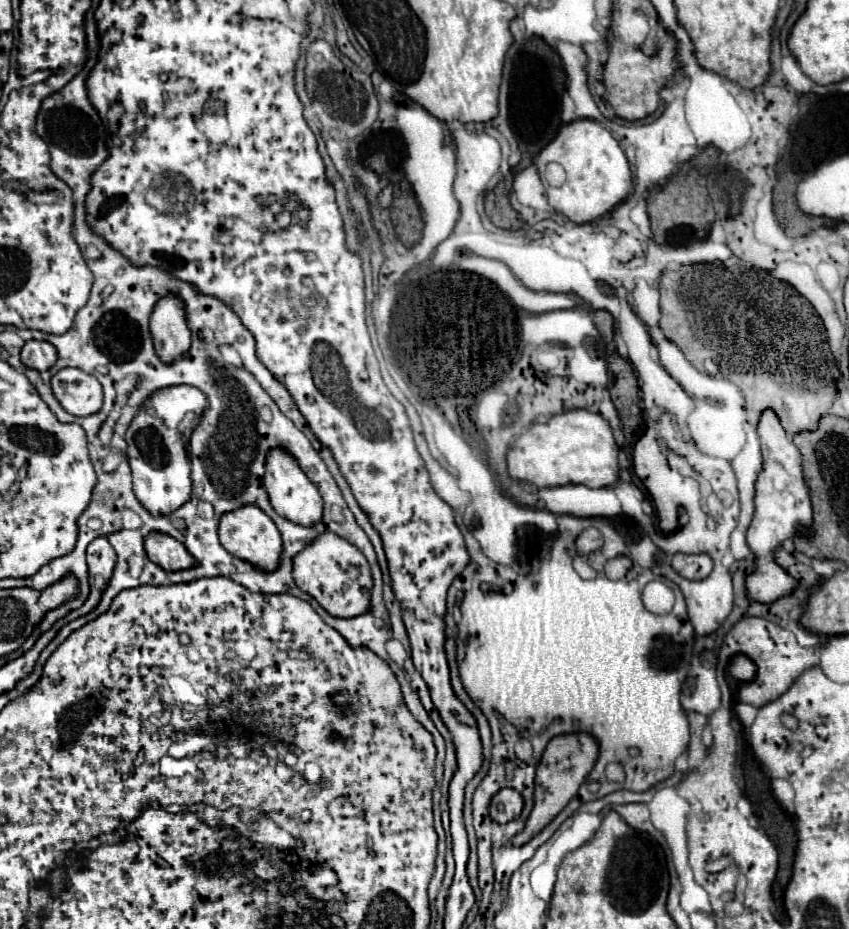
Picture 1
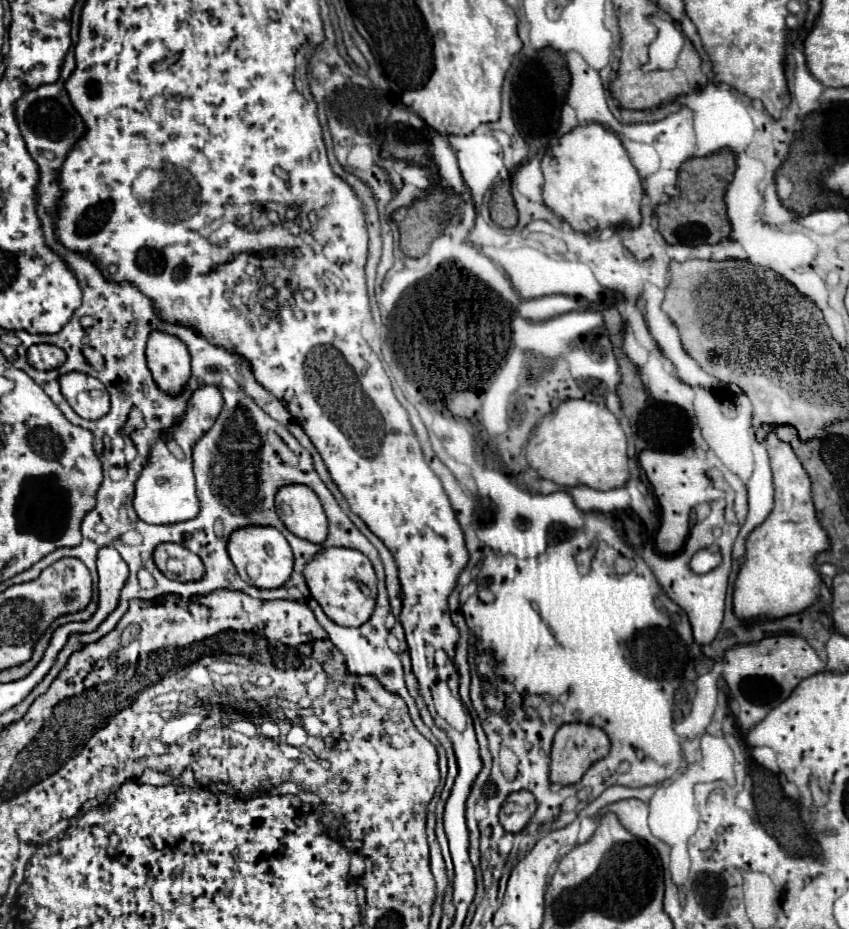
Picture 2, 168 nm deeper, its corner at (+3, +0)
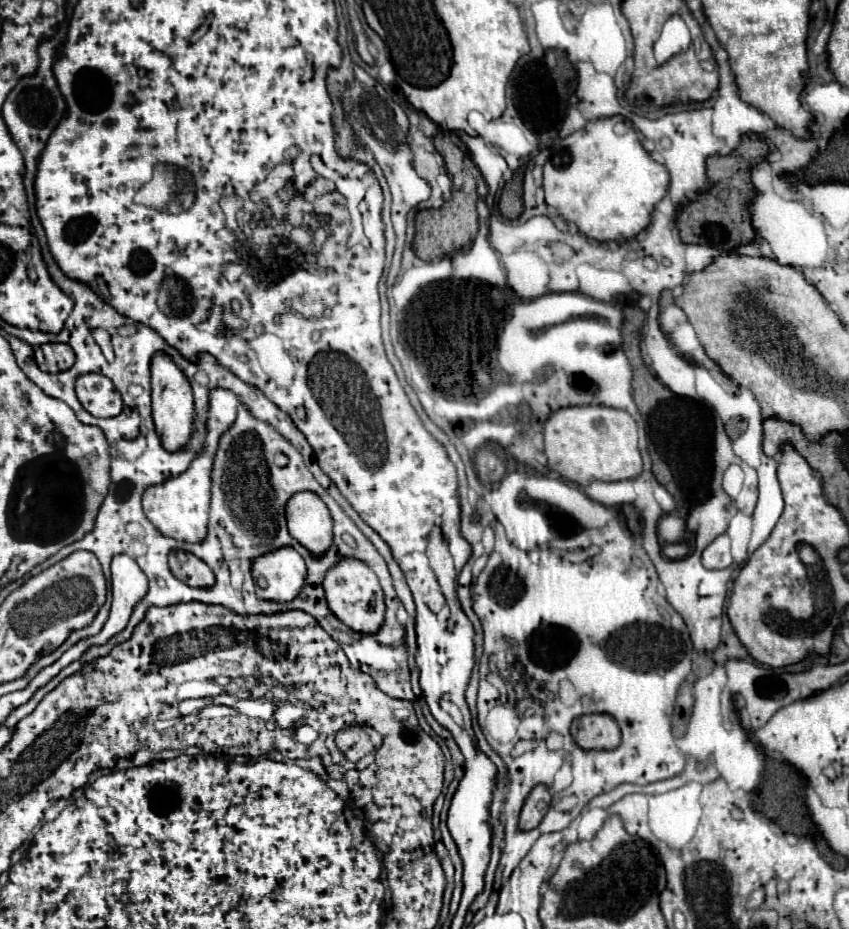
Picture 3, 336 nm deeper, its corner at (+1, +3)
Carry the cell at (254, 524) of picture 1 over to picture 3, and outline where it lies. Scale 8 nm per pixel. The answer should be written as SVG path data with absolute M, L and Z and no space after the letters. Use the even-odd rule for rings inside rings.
M280 547L252 559L252 577L260 599L292 601L306 579L306 565L294 547Z

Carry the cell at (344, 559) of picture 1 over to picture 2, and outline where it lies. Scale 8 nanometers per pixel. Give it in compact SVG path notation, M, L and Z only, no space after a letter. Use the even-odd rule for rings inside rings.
M326 548L304 568L306 584L312 598L322 606L324 614L340 626L362 626L376 608L376 574L370 560L350 548Z

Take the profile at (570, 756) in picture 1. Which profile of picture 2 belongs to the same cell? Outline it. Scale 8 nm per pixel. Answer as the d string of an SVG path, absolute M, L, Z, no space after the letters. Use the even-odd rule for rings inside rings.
M572 722L564 724L552 744L552 764L550 764L550 780L560 782L560 784L574 784L578 782L584 772L600 758L604 758L610 752L610 738L602 728L596 728L592 724L582 724L582 722Z

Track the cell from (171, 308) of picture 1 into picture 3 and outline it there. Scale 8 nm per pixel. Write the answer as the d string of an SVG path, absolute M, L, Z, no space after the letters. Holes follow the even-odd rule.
M158 351L152 357L152 417L156 423L158 435L162 439L162 445L166 449L174 451L188 443L192 435L192 423L194 423L192 387L184 371L164 351Z

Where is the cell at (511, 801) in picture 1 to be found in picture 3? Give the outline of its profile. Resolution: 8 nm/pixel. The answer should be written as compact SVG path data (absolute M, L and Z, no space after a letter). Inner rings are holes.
M536 785L524 801L524 807L522 807L522 813L518 819L518 829L530 831L530 829L538 827L538 823L542 821L542 817L546 815L546 811L550 807L550 801L552 801L552 795L550 795L548 787Z

